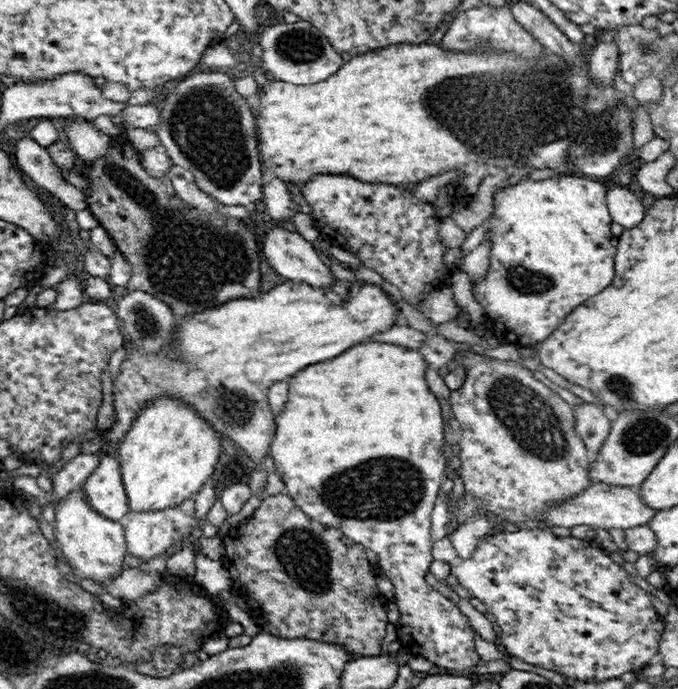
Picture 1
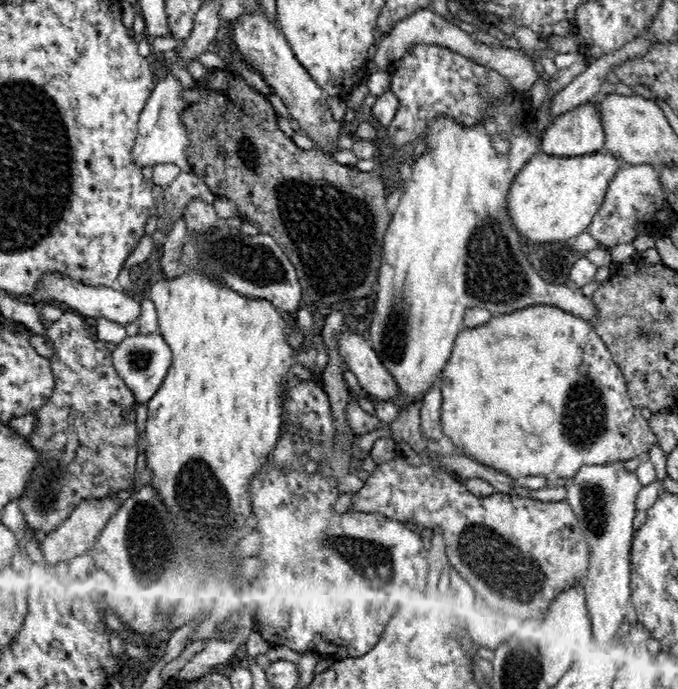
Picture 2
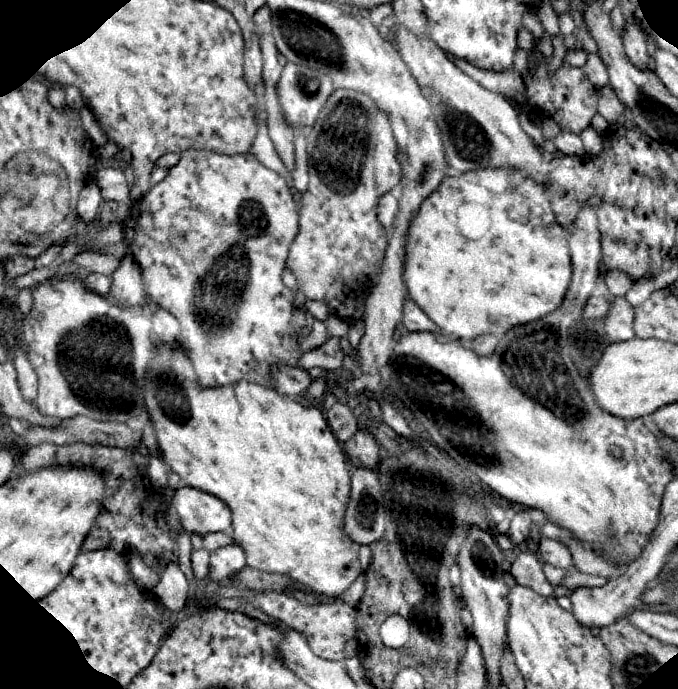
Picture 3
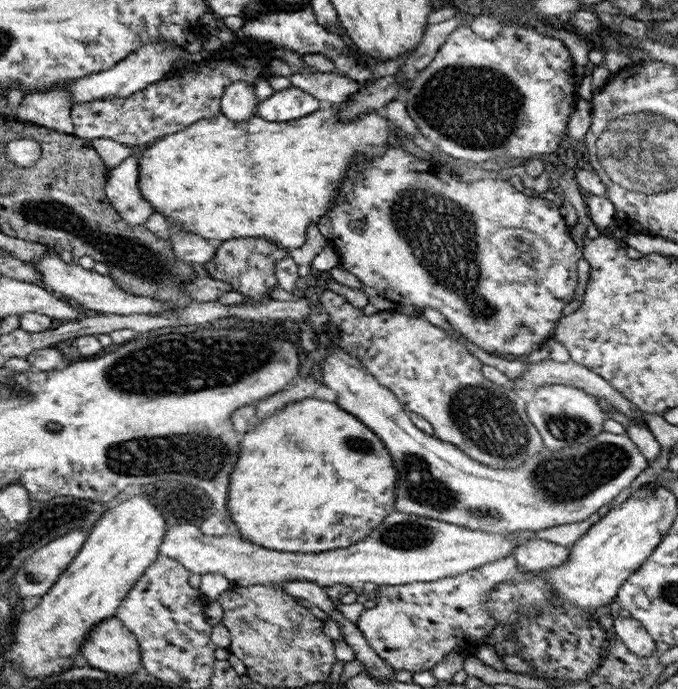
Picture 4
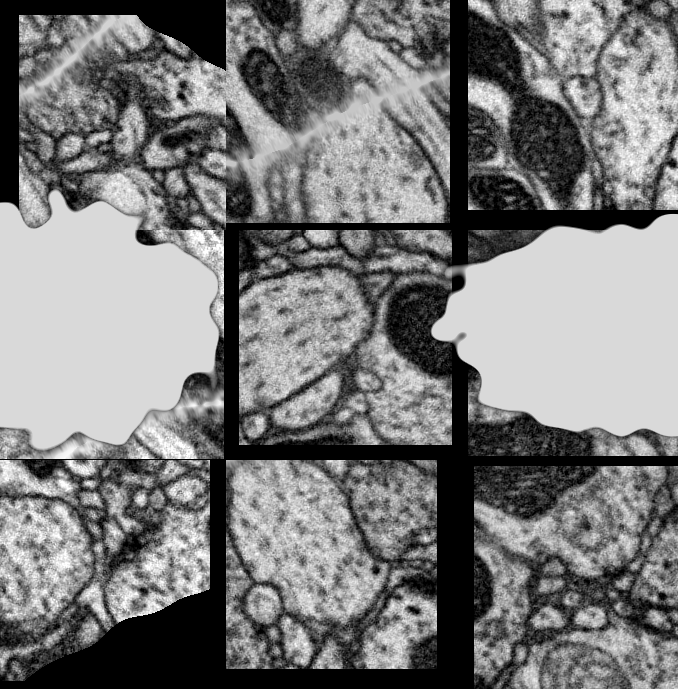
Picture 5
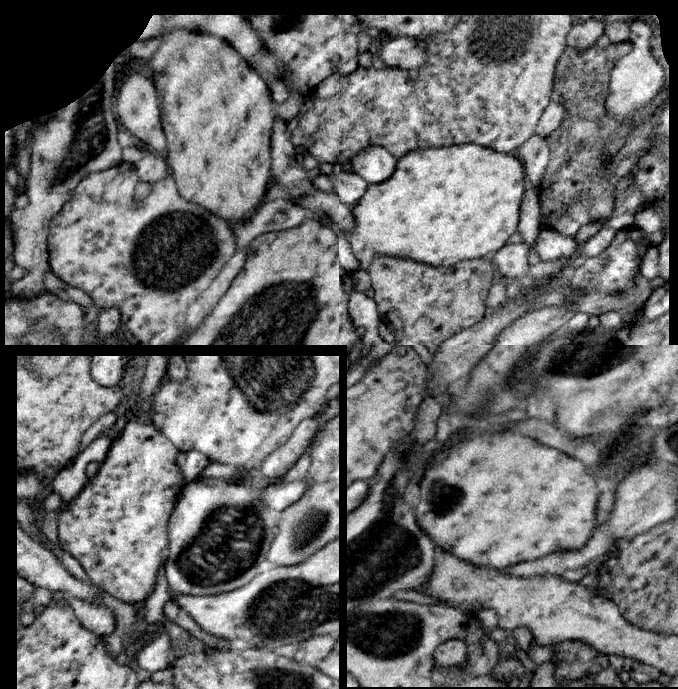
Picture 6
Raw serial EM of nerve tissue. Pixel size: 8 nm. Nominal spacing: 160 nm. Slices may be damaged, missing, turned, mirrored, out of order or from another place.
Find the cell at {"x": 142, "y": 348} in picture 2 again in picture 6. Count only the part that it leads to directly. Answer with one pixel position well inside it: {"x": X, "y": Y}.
{"x": 345, "y": 188}

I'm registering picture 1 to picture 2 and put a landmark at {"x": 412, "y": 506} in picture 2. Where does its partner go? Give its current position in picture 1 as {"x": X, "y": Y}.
{"x": 461, "y": 316}

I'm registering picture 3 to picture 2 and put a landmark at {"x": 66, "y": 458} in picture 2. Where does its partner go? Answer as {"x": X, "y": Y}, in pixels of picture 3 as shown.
{"x": 81, "y": 493}

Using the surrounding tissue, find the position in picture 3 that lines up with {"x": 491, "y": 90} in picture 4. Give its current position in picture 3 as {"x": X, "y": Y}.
{"x": 75, "y": 353}

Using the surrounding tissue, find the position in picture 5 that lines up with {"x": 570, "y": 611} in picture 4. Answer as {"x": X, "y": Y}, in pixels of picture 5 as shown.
{"x": 663, "y": 82}

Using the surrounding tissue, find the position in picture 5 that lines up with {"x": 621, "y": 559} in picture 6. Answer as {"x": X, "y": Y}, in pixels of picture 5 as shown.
{"x": 405, "y": 45}

